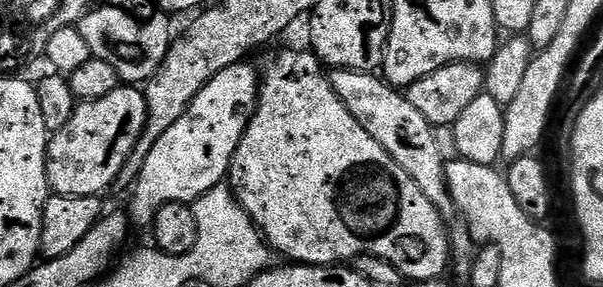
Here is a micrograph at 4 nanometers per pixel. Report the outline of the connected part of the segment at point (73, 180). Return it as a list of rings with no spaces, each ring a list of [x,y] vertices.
[[[120,87],[109,91],[105,99],[84,101],[76,104],[73,119],[61,127],[61,131],[50,134],[47,142],[47,184],[52,194],[60,197],[99,197],[114,186],[121,167],[137,147],[147,122],[147,101],[143,89],[139,87]]]

